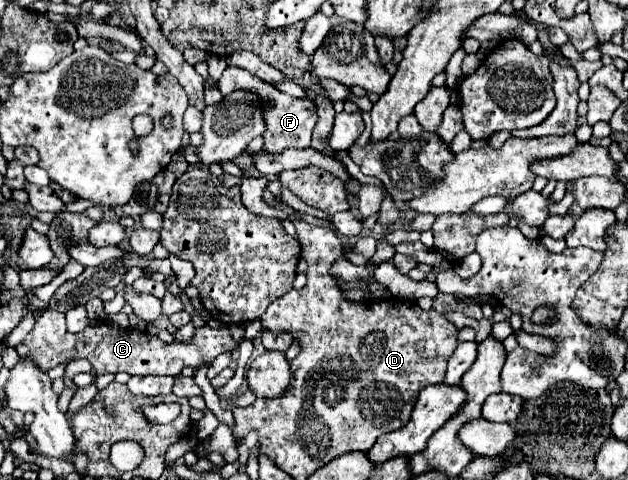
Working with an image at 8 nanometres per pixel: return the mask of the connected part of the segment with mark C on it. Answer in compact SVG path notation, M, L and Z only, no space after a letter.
M45 309L37 319L35 327L29 335L17 345L17 353L21 357L35 359L35 365L41 371L49 371L59 363L67 363L71 359L89 359L95 367L97 375L103 373L119 373L125 371L129 375L171 375L177 377L183 367L201 367L211 365L211 361L221 353L231 353L239 347L229 333L229 327L211 329L203 325L195 329L195 335L185 343L163 343L157 335L149 335L147 331L137 329L115 329L105 321L99 321L95 327L85 327L81 333L73 335L65 329L65 315L55 309Z

